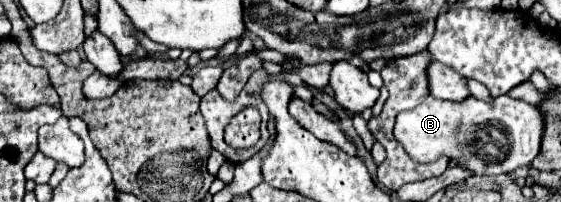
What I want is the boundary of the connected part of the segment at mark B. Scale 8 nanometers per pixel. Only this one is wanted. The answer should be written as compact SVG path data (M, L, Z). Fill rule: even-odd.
M508 95L496 97L492 105L474 97L466 99L466 103L426 97L414 111L402 111L394 127L396 139L414 161L428 163L440 155L448 155L458 161L458 165L470 167L476 175L510 173L520 165L530 165L540 153L542 131L542 109L516 101Z

